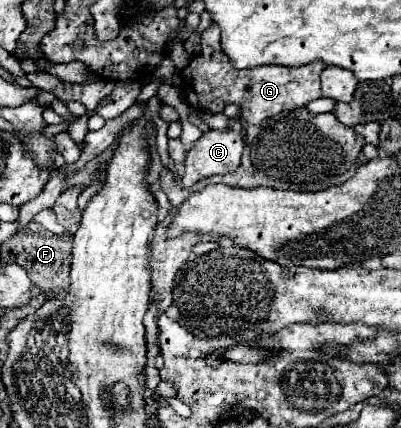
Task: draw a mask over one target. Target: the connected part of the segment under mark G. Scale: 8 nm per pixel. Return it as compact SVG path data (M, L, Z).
M210 23L210 27L202 33L202 51L192 57L192 61L180 73L180 89L196 111L222 113L226 105L236 103L248 123L260 125L272 115L304 107L308 101L318 99L322 69L322 61L312 61L300 67L260 65L254 69L234 69L228 55L220 49L220 27Z

